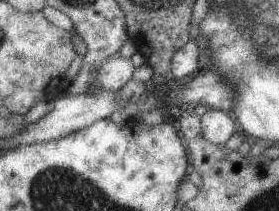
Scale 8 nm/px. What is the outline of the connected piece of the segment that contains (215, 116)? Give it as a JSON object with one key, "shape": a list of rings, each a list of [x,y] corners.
{"shape":[[[210,108],[200,117],[203,137],[217,146],[225,146],[240,129],[235,117],[225,111]]]}

